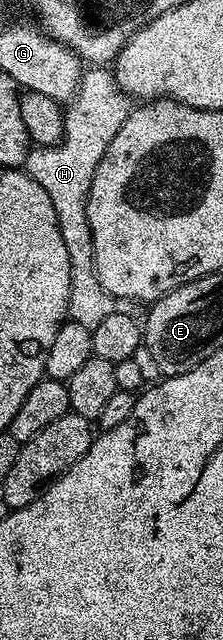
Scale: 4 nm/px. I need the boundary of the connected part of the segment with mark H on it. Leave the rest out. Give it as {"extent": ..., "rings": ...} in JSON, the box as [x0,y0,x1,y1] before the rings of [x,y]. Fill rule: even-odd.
{"extent":[24,66,136,331],"rings":[[[100,66],[87,69],[74,97],[69,99],[65,107],[66,123],[62,142],[55,146],[31,149],[24,167],[26,174],[32,176],[32,180],[36,180],[36,184],[40,184],[40,188],[44,188],[44,192],[48,192],[52,199],[52,208],[56,208],[56,220],[60,224],[60,236],[64,236],[64,245],[68,248],[69,321],[84,324],[84,328],[90,331],[107,316],[116,312],[134,314],[136,310],[135,303],[112,296],[106,291],[104,284],[100,284],[94,263],[92,228],[88,226],[88,192],[92,188],[92,176],[96,176],[96,168],[100,160],[104,160],[104,152],[108,152],[112,136],[120,132],[131,109],[131,99],[119,88],[113,71]]]}

